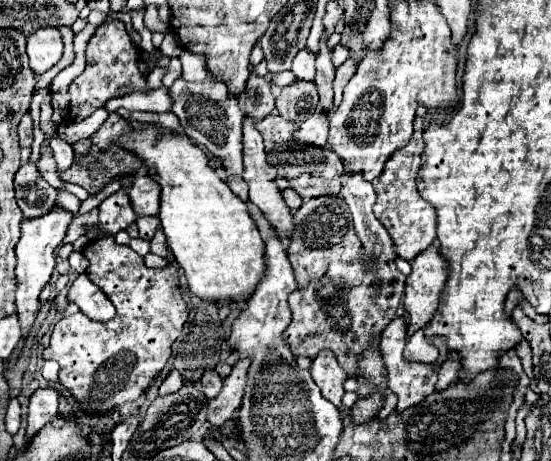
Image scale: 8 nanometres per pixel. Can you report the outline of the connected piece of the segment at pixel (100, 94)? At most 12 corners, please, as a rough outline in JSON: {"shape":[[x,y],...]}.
{"shape":[[124,22],[102,24],[70,84],[68,120],[82,122],[122,90],[146,92]]}

